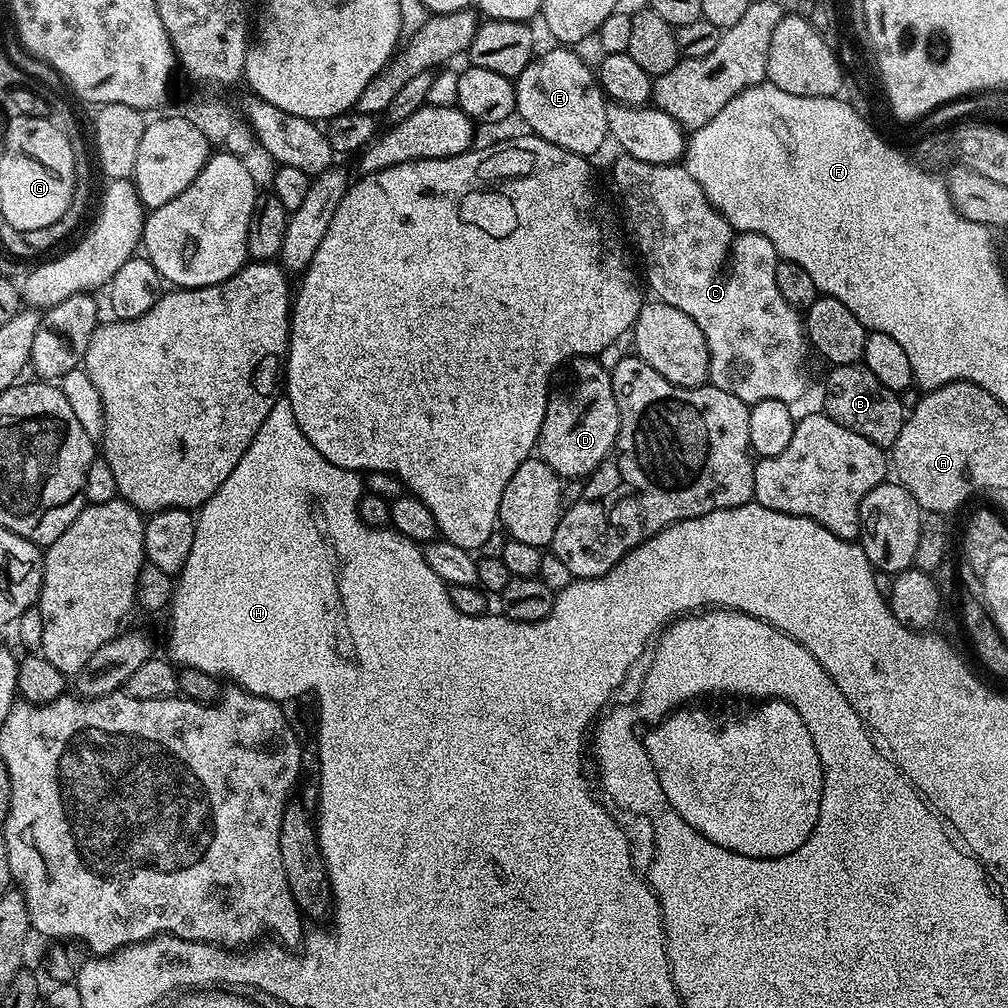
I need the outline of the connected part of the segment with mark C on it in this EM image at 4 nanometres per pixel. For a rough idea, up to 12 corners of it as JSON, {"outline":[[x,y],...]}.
{"outline":[[679,163],[610,168],[642,276],[698,322],[711,387],[795,405],[774,242]]}

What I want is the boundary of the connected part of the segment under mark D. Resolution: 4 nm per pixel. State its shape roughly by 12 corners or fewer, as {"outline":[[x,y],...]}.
{"outline":[[575,356],[548,390],[539,459],[584,480],[611,454],[612,374]]}

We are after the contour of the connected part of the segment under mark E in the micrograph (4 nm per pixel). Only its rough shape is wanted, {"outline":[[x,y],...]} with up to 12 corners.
{"outline":[[568,46],[515,77],[533,136],[595,157],[609,99]]}

